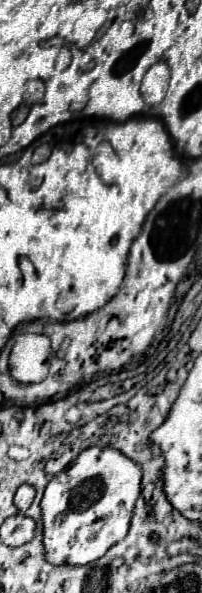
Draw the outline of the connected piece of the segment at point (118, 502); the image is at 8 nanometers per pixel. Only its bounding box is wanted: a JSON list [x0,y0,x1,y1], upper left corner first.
[41,446,139,566]

